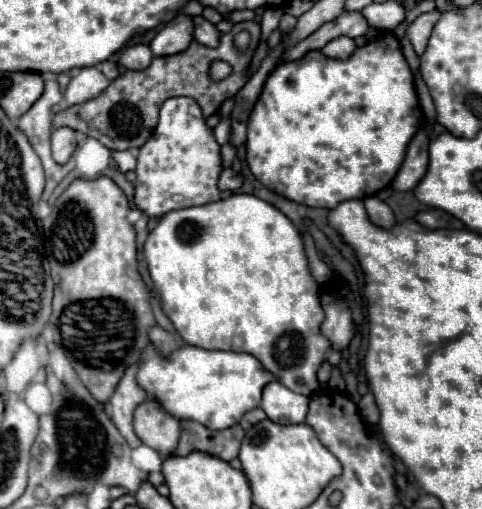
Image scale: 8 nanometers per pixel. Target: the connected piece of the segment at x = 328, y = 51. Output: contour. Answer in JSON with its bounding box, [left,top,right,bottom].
[321,36,357,60]

